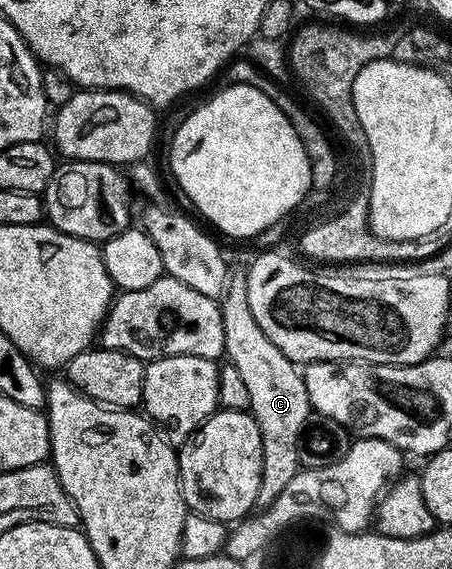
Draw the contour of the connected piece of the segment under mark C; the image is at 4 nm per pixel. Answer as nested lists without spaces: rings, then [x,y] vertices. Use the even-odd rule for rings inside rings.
[[[234,274],[226,283],[219,306],[223,317],[224,358],[235,365],[245,383],[251,397],[249,411],[259,425],[263,441],[263,473],[259,477],[256,506],[264,509],[272,505],[283,489],[287,489],[291,477],[302,470],[301,434],[305,431],[305,422],[311,416],[307,385],[298,364],[291,362],[283,349],[279,349],[279,345],[275,345],[275,341],[271,341],[271,337],[259,329],[259,321],[255,321],[255,313],[251,313],[244,274]]]

